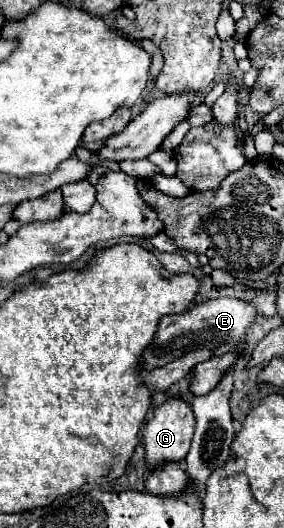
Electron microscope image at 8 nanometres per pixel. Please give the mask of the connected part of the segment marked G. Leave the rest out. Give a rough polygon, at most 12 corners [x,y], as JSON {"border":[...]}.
{"border":[[181,396],[143,428],[147,468],[185,458],[195,416]]}

